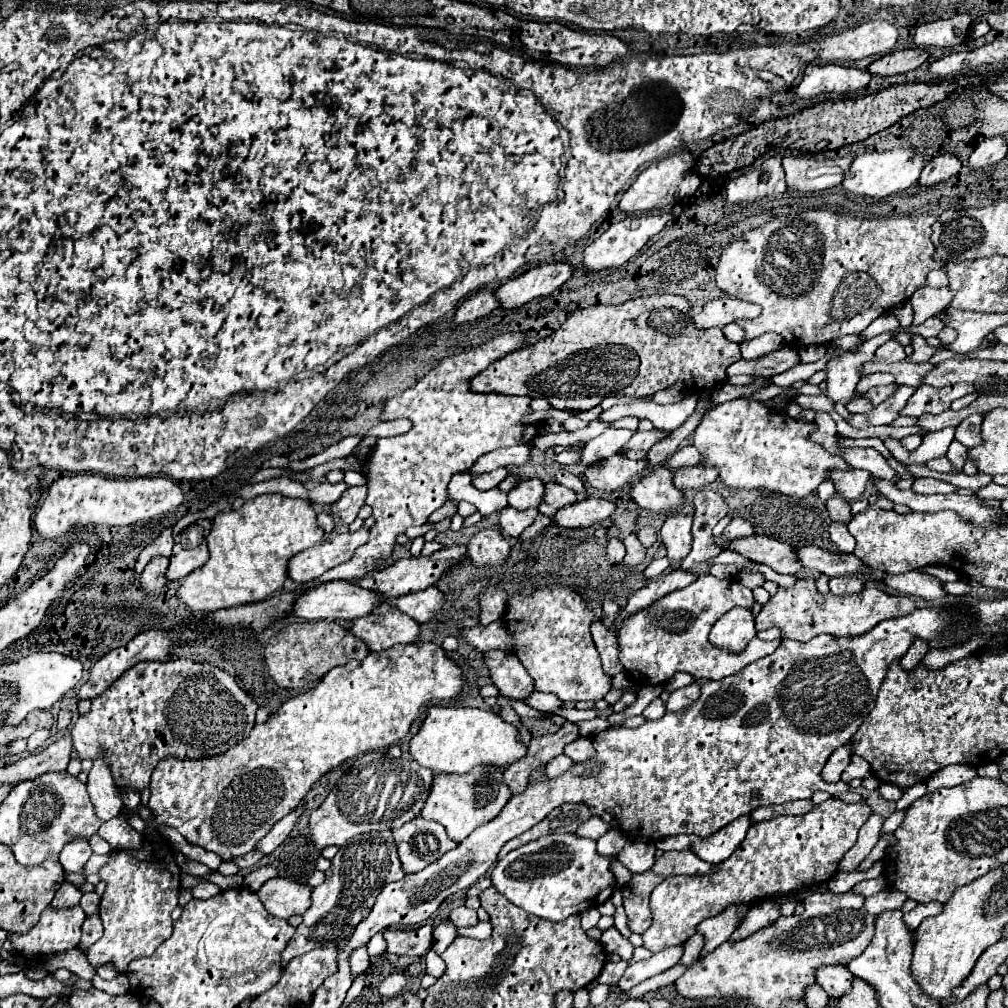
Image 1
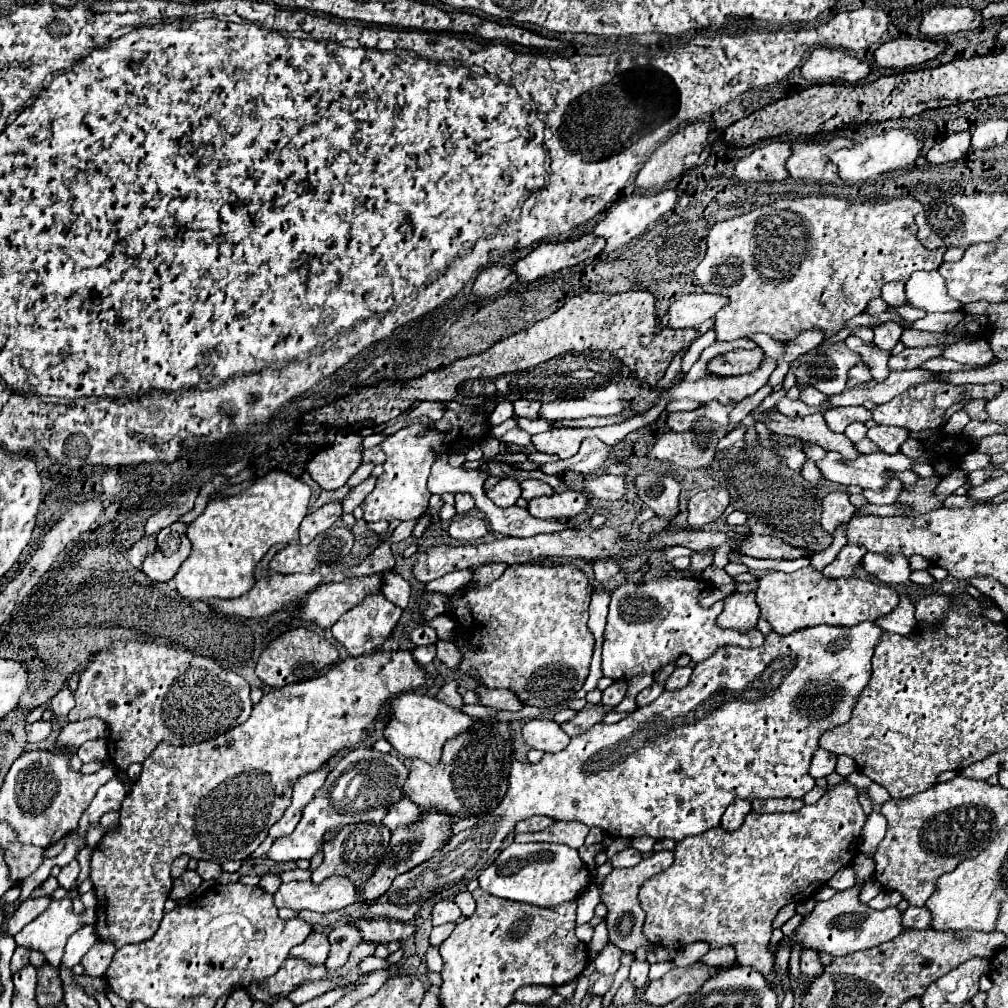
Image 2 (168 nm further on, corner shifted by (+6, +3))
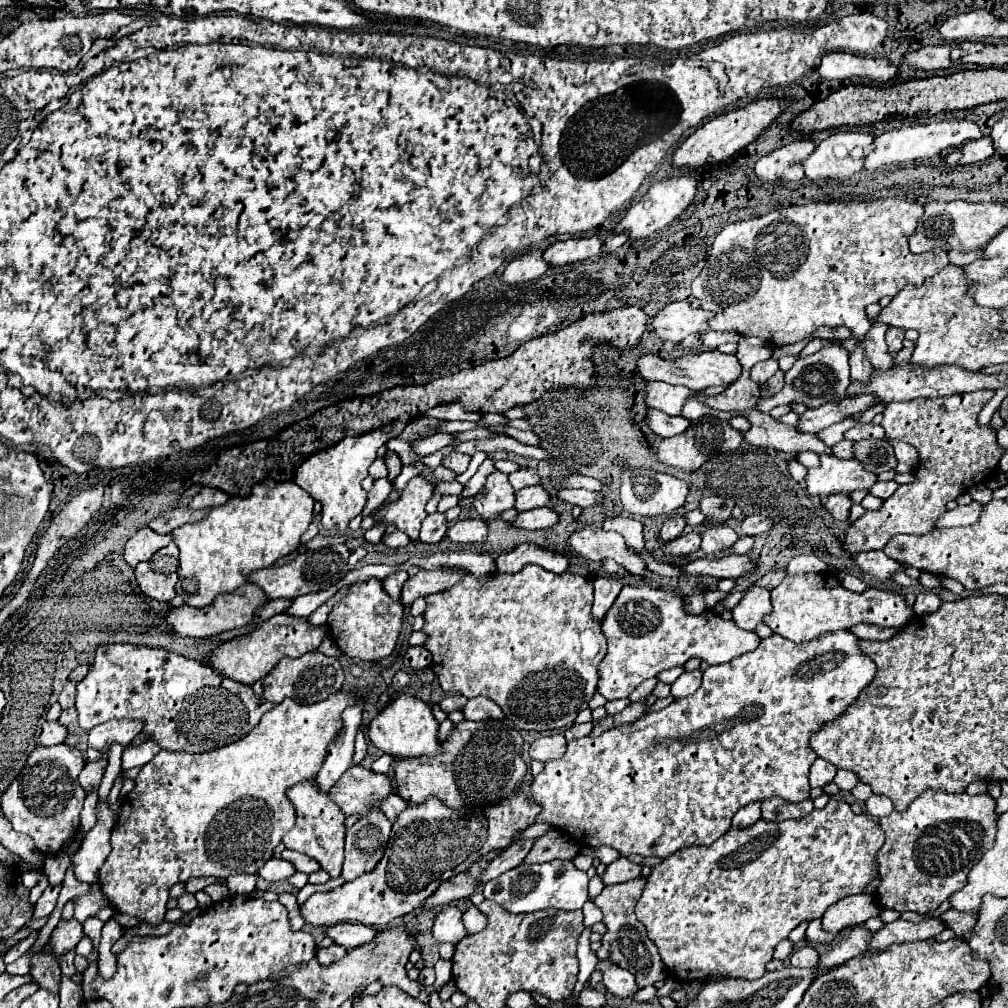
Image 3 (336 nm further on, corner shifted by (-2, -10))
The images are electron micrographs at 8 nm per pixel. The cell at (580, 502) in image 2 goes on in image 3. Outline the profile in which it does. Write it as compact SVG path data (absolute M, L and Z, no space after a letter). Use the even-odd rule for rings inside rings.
M541 507L541 509L529 509L523 513L517 513L517 517L511 521L513 527L517 529L545 529L551 527L559 521L559 515L549 509L549 507Z

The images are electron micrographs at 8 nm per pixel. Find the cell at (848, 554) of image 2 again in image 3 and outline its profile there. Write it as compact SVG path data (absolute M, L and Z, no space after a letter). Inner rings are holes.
M985 389L941 399L889 403L885 407L881 423L885 433L891 433L893 439L901 439L913 445L919 453L919 467L915 469L913 483L899 485L899 489L887 501L883 501L877 511L865 511L857 521L847 527L843 549L849 555L859 551L883 549L889 537L899 533L929 533L933 529L933 521L937 521L937 517L945 513L947 501L953 501L969 487L981 483L999 465L999 459L1005 449L999 447L995 429L977 423L979 411L993 395L993 389Z

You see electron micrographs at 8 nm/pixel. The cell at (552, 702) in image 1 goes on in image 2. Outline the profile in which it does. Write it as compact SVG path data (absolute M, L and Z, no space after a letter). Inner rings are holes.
M475 688L475 692L481 696L481 704L497 708L497 710L517 712L525 706L513 690L509 692L509 690L479 690L479 688Z

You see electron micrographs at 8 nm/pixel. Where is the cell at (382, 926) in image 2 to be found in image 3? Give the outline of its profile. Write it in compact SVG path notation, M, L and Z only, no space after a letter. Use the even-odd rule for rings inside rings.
M337 923L325 929L325 937L331 937L337 945L347 947L349 951L369 943L373 937L377 935L377 931L373 931L367 925L361 923Z

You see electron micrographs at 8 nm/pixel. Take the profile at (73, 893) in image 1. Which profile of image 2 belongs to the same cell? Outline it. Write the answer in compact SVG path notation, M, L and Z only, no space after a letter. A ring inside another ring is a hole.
M47 894L47 896L41 896L41 898L29 898L29 900L25 900L25 902L17 908L15 916L9 920L7 932L9 932L11 936L15 936L25 924L33 922L39 914L43 914L43 912L49 908L51 902L53 902L53 900L51 900L49 894Z

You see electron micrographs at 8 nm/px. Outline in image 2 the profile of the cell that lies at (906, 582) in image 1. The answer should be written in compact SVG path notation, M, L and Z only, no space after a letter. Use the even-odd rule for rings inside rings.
M867 552L867 556L863 556L863 568L887 586L911 584L911 566L903 556L877 556L873 552Z

